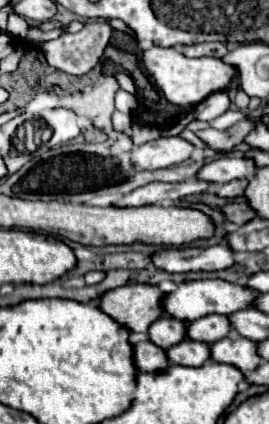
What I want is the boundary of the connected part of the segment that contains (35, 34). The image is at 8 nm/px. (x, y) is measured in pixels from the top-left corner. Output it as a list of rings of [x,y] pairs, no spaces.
[[[29,26],[29,30],[27,30],[27,40],[45,44],[45,42],[49,42],[49,40],[59,38],[61,32],[63,32],[63,28],[55,28],[55,30],[51,30],[51,32],[43,32],[39,26]]]

